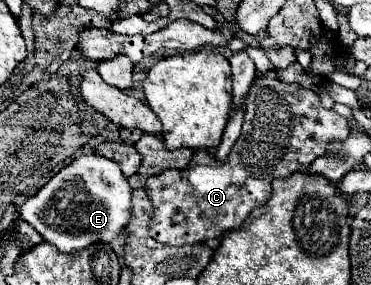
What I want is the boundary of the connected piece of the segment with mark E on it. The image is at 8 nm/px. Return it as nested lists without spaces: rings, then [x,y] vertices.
[[[88,153],[76,157],[70,165],[62,167],[36,195],[30,195],[20,205],[20,217],[28,221],[44,241],[56,245],[62,253],[72,253],[76,249],[86,249],[94,243],[110,243],[118,233],[128,225],[132,213],[132,187],[124,173],[120,171],[120,163],[104,159],[102,155]]]

